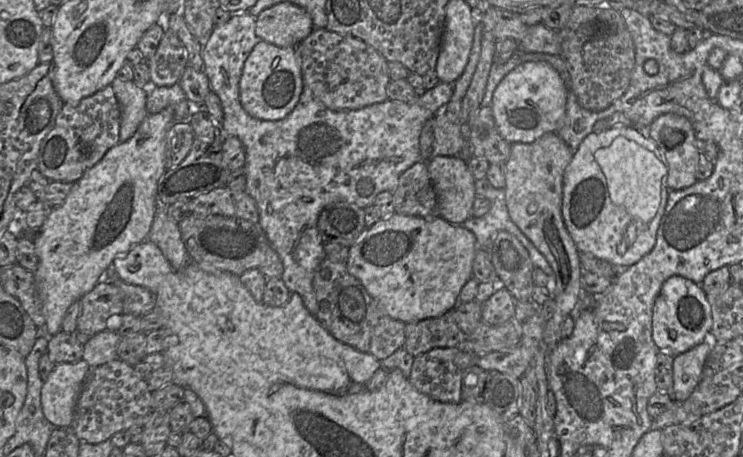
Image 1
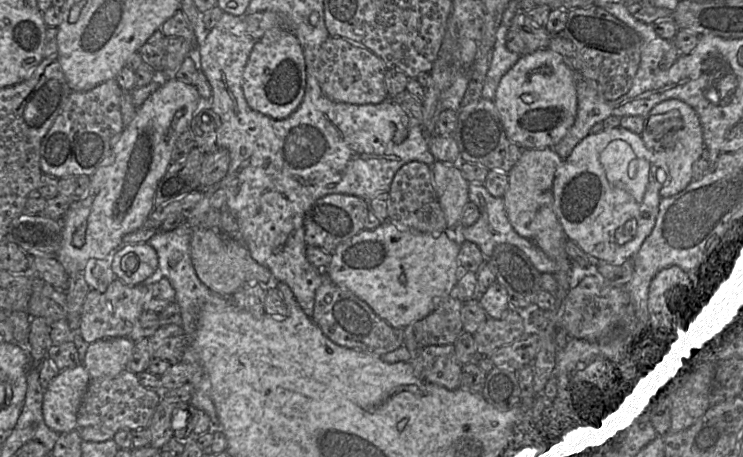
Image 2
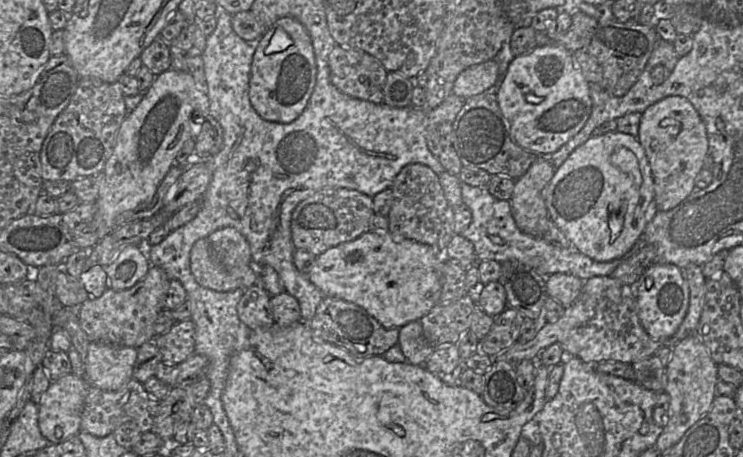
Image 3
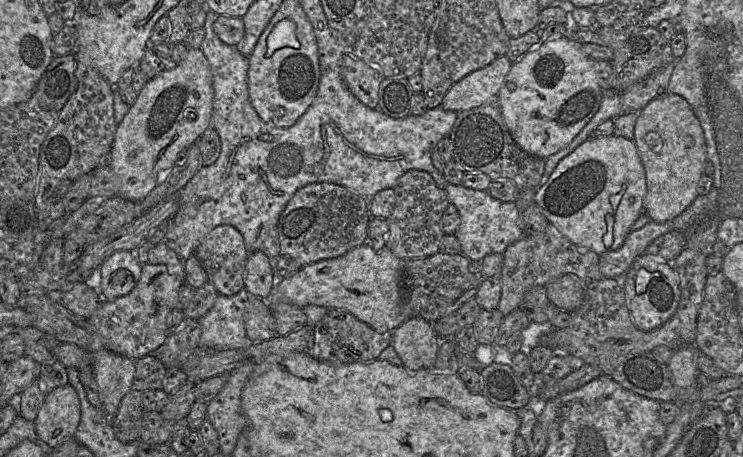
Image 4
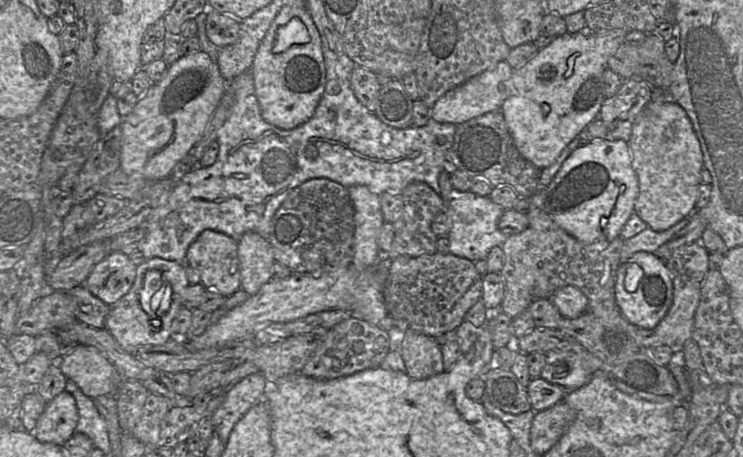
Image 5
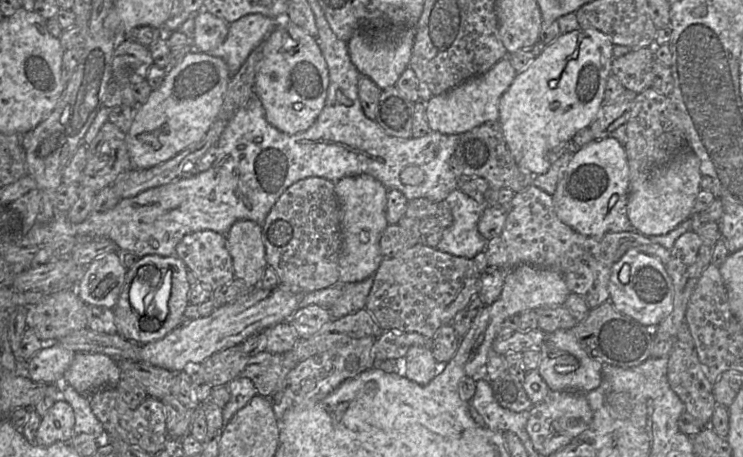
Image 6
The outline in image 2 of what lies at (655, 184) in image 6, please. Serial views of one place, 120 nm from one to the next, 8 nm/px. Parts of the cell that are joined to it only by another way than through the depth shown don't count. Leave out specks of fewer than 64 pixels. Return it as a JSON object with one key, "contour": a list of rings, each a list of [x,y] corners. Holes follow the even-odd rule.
{"contour":[[[678,99],[663,101],[652,108],[645,118],[644,130],[640,136],[657,160],[663,161],[669,168],[671,180],[660,190],[661,198],[683,191],[693,180],[693,165],[705,150],[703,130],[696,111]]]}

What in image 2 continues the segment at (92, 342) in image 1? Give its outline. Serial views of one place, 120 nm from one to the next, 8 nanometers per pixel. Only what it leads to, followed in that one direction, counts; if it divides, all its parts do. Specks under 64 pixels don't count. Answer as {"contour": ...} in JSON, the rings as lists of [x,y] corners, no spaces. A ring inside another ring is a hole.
{"contour":[[[129,337],[97,340],[88,345],[83,366],[91,379],[115,377],[127,368],[134,345]]]}

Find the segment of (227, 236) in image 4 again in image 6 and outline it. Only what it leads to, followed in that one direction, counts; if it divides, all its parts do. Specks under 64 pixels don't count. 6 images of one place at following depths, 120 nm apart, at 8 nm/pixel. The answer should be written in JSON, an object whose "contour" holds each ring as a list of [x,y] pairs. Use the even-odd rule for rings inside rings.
{"contour":[[[201,230],[183,236],[175,247],[174,255],[211,290],[235,278],[226,237],[219,232]]]}

